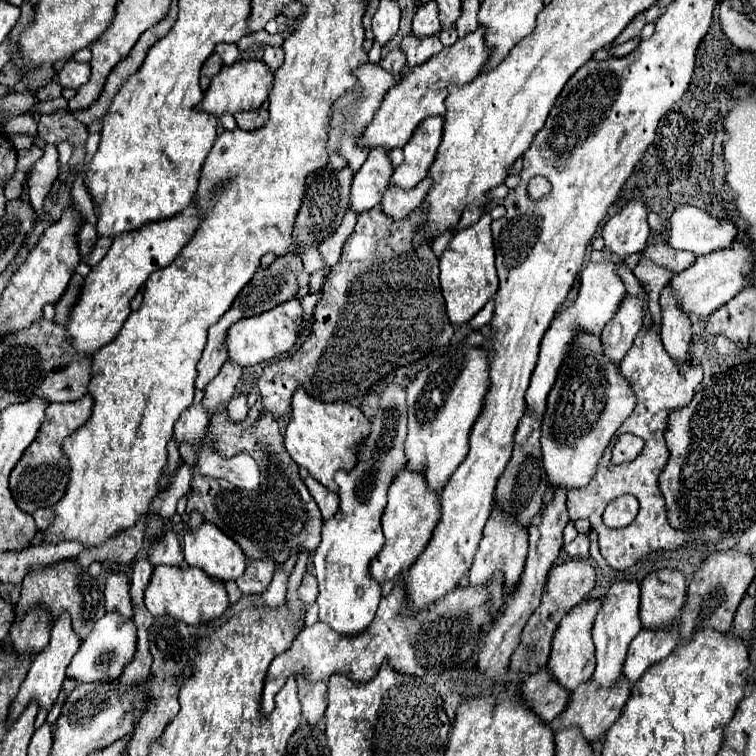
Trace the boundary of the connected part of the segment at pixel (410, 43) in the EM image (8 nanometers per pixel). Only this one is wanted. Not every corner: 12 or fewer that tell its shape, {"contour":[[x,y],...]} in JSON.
{"contour":[[402,38],[410,68],[424,64],[444,48],[432,38]]}

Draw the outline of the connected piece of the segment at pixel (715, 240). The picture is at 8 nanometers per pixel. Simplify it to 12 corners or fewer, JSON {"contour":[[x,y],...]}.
{"contour":[[680,206],[664,240],[696,256],[728,248],[738,234],[696,206]]}

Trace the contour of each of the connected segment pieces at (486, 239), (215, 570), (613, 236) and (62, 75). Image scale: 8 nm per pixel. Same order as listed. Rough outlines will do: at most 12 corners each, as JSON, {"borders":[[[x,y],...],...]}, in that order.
{"borders":[[[492,217],[454,234],[440,256],[452,324],[498,290]],[[212,522],[184,534],[184,558],[224,582],[246,570],[240,546]],[[632,198],[604,224],[604,248],[618,258],[644,250],[646,202]],[[68,60],[58,72],[64,88],[80,88],[90,80],[90,64]]]}

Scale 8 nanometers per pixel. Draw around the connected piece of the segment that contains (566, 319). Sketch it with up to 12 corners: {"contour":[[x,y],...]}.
{"contour":[[588,262],[580,292],[542,338],[526,404],[542,416],[580,330],[602,332],[626,288],[612,262]]}

